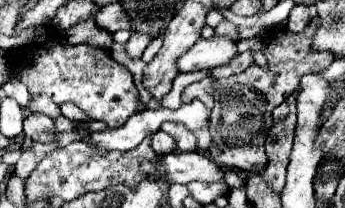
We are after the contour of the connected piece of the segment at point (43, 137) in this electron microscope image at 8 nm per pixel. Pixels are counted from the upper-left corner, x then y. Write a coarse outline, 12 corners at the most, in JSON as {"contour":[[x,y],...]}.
{"contour":[[30,113],[24,133],[32,141],[52,143],[56,139],[50,117]]}

